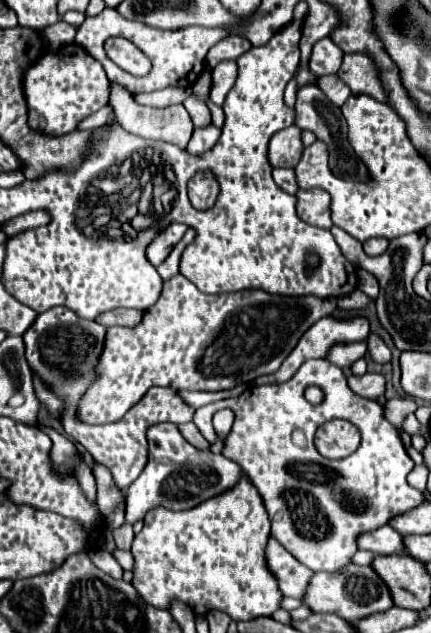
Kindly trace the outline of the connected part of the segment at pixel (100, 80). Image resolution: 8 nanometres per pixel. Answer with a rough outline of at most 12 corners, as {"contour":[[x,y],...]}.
{"contour":[[81,46],[25,74],[29,128],[63,136],[109,102],[103,66]]}

